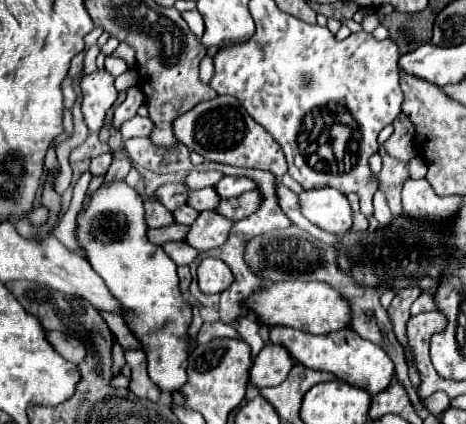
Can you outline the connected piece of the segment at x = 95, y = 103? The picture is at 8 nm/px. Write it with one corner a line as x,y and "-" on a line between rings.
96,69
94,73
82,77
80,89
82,89
82,113
84,121
90,131
100,131
104,125
104,115
116,101
118,93
114,89
114,77
106,73
104,69

